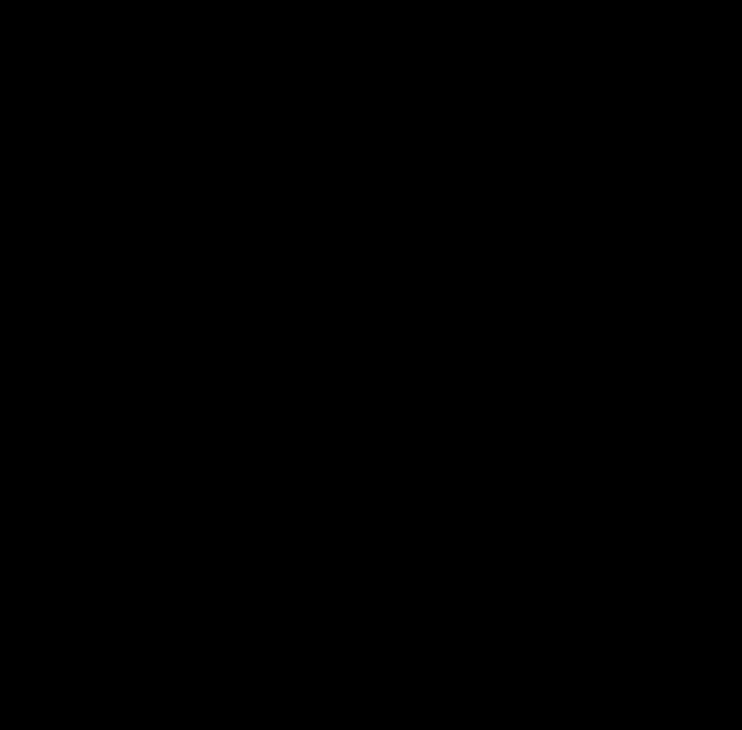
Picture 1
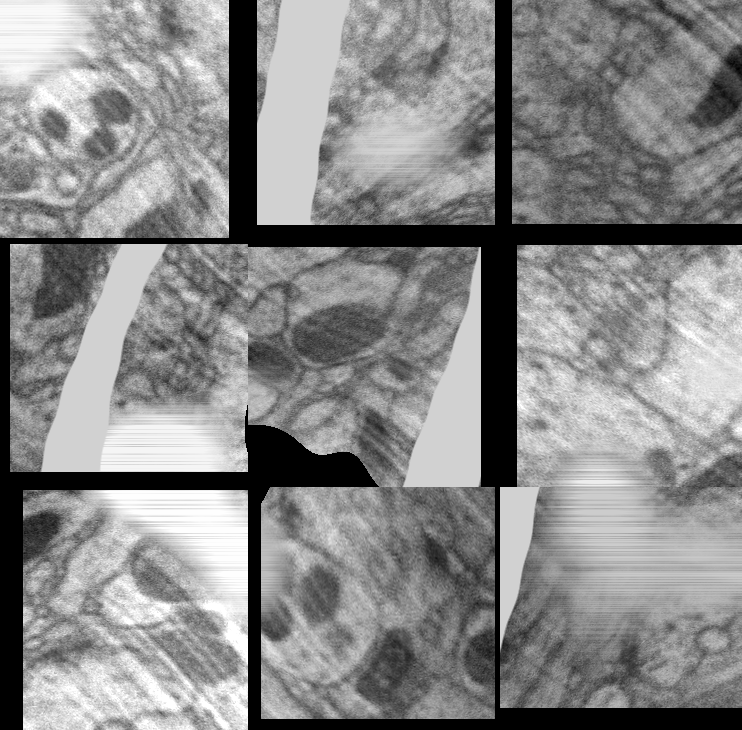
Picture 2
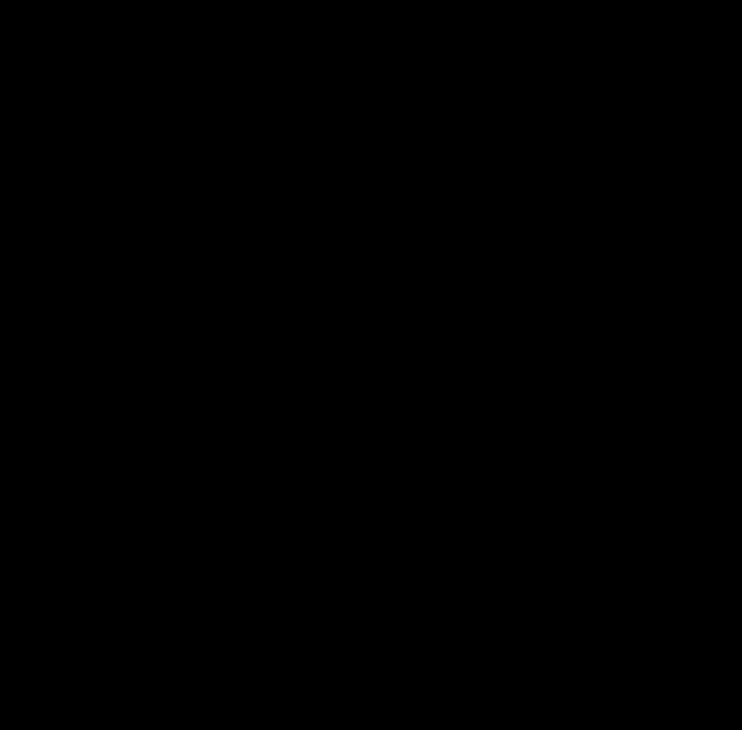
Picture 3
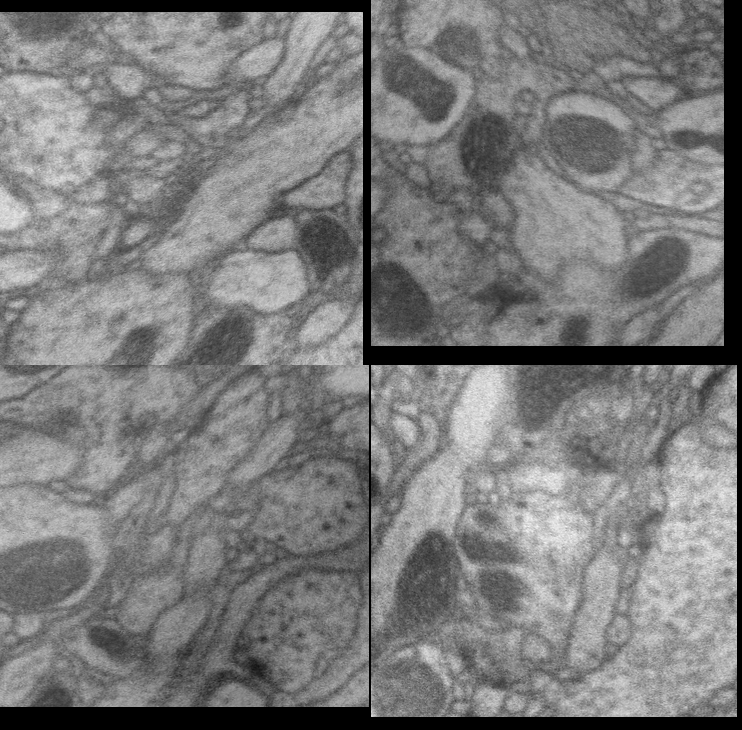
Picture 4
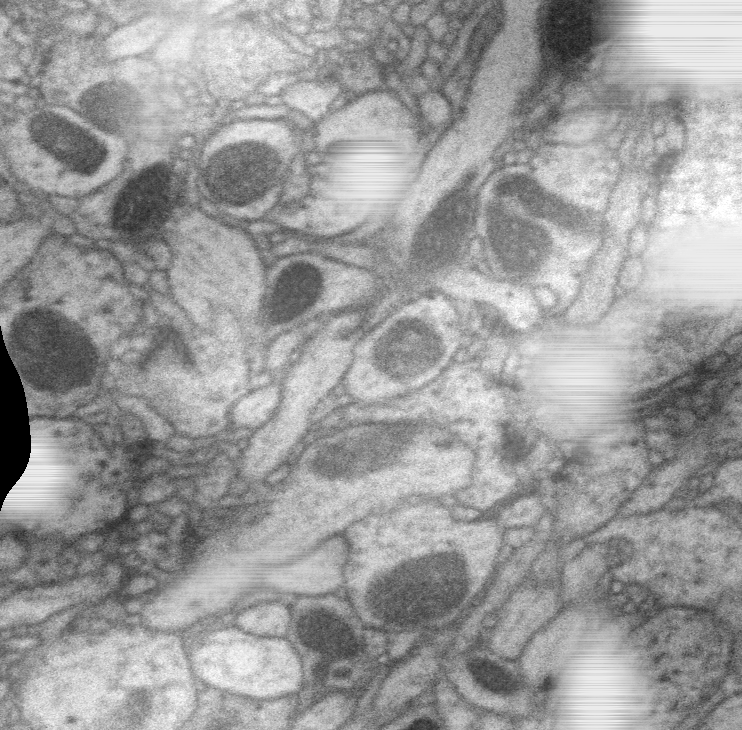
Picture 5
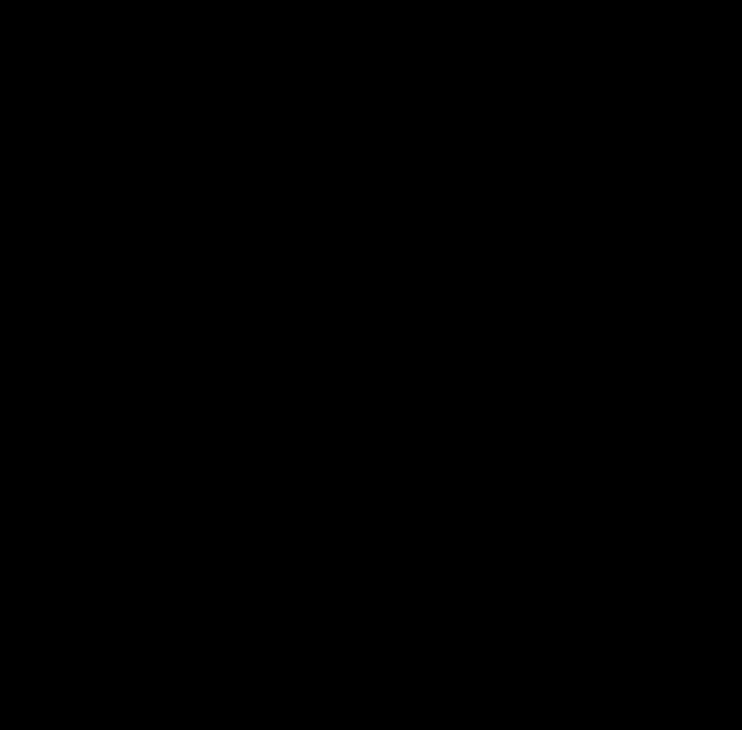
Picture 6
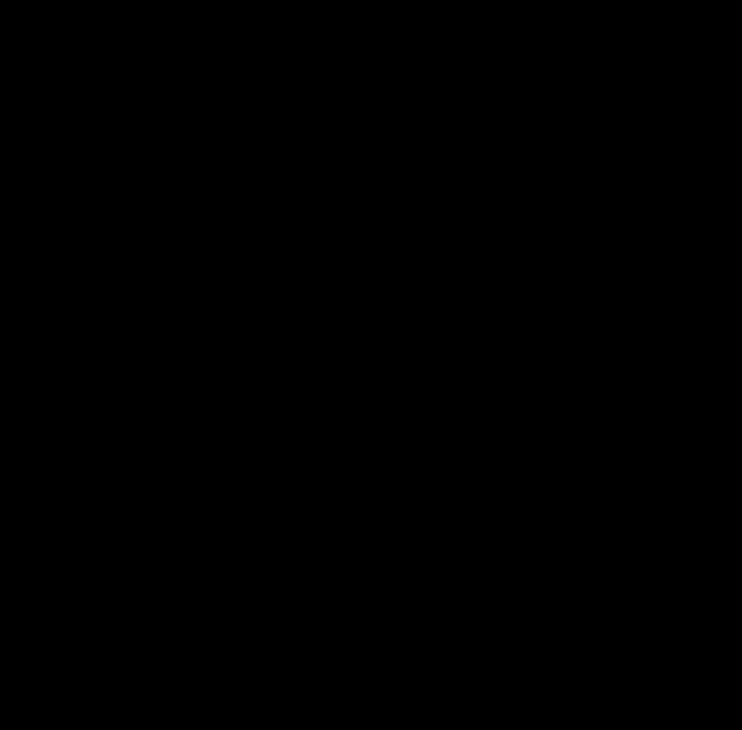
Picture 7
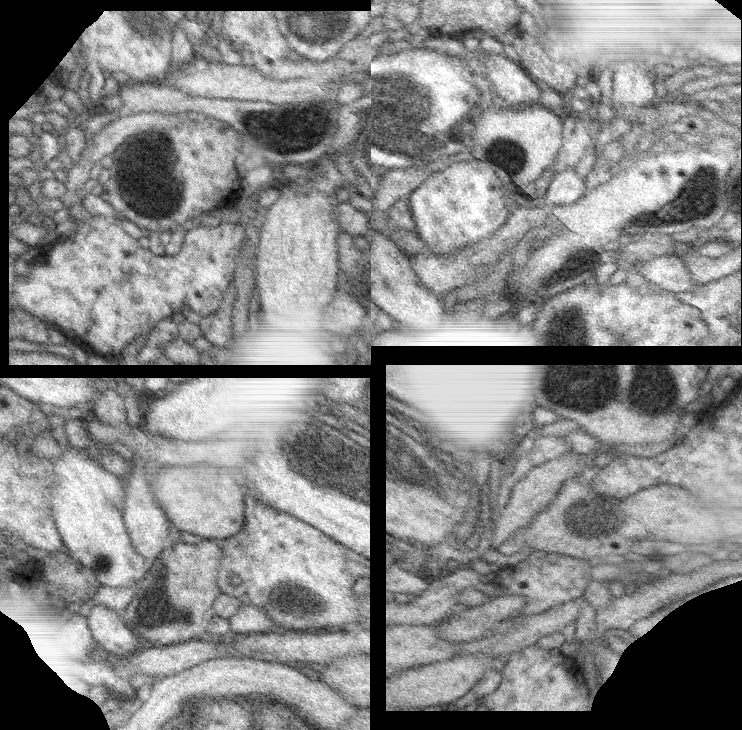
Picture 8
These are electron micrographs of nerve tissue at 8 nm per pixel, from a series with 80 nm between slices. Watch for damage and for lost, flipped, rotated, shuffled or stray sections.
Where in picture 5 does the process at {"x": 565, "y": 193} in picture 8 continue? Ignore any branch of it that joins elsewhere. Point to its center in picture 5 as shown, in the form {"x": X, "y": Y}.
{"x": 436, "y": 110}

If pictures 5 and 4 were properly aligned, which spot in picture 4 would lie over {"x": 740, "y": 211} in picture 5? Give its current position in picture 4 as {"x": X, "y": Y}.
{"x": 725, "y": 572}

